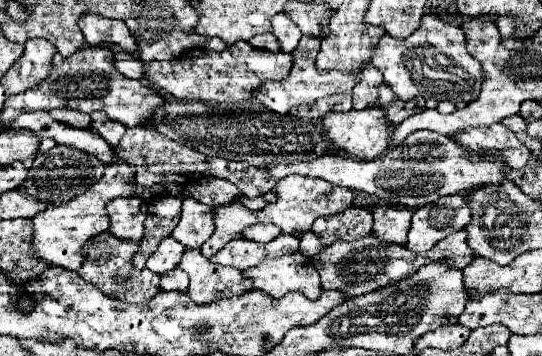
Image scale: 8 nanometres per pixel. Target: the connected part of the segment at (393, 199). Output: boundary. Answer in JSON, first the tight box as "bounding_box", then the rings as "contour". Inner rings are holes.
{"bounding_box":[261,130,509,210],"contour":[[[417,130],[409,134],[403,144],[391,148],[385,156],[375,160],[353,160],[353,158],[325,154],[309,162],[263,166],[261,170],[275,180],[285,178],[289,174],[323,178],[335,186],[345,186],[351,190],[373,194],[387,204],[405,206],[407,210],[417,210],[419,206],[431,204],[447,194],[469,194],[481,186],[503,182],[507,178],[505,172],[509,170],[509,164],[501,160],[481,158],[481,154],[465,154],[465,148],[457,146],[457,142],[453,142],[451,138],[429,130]]]}

